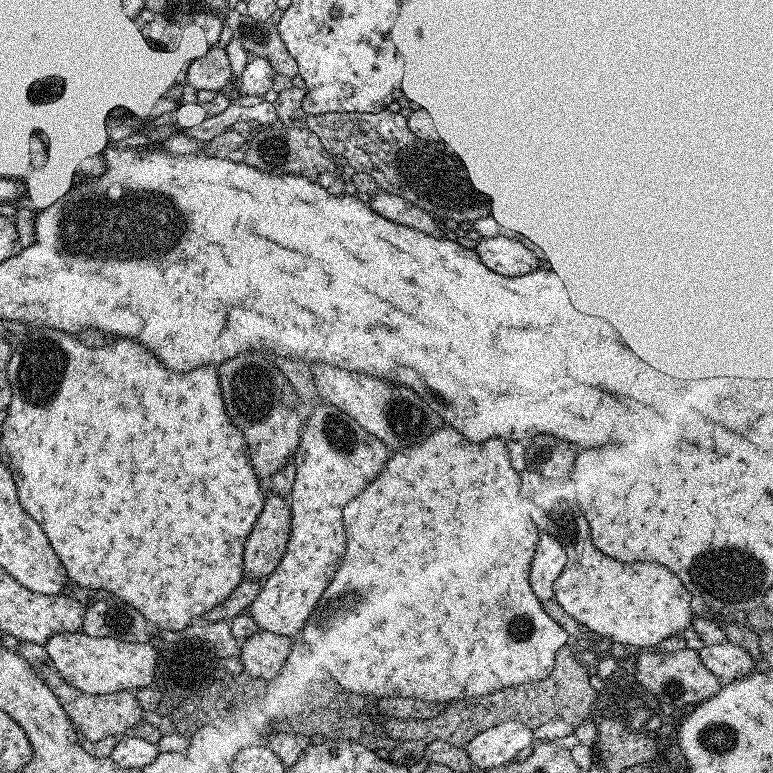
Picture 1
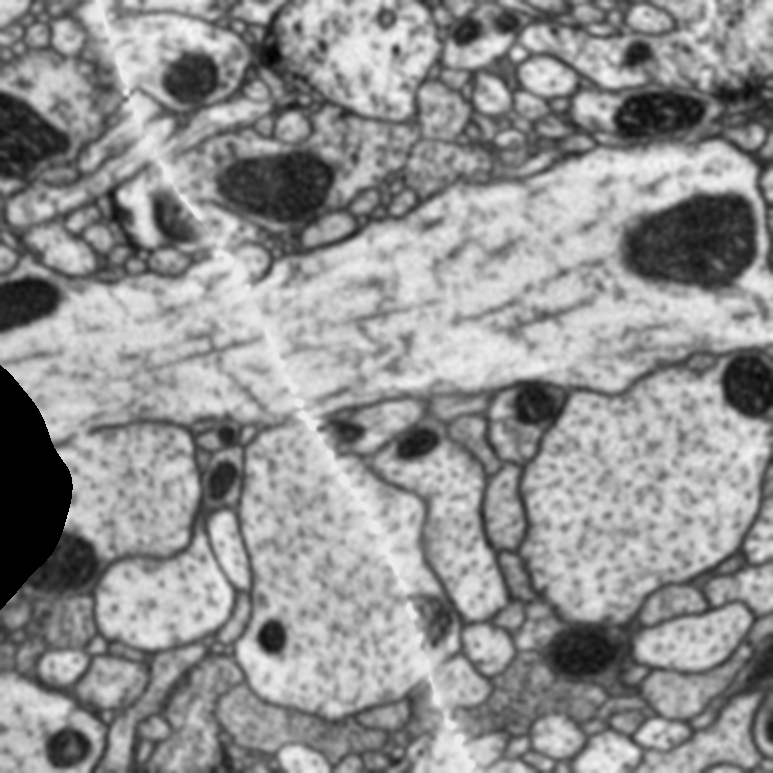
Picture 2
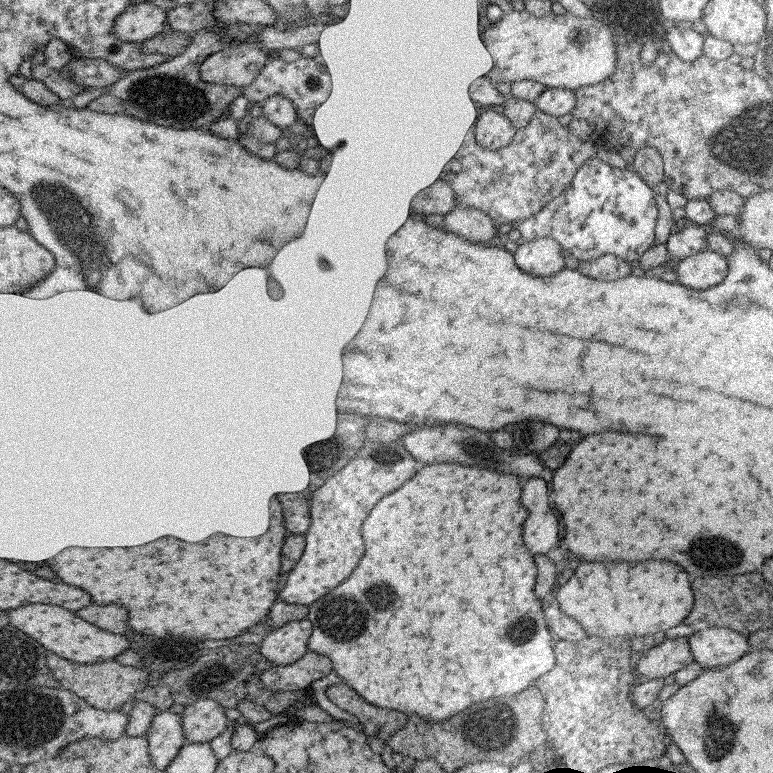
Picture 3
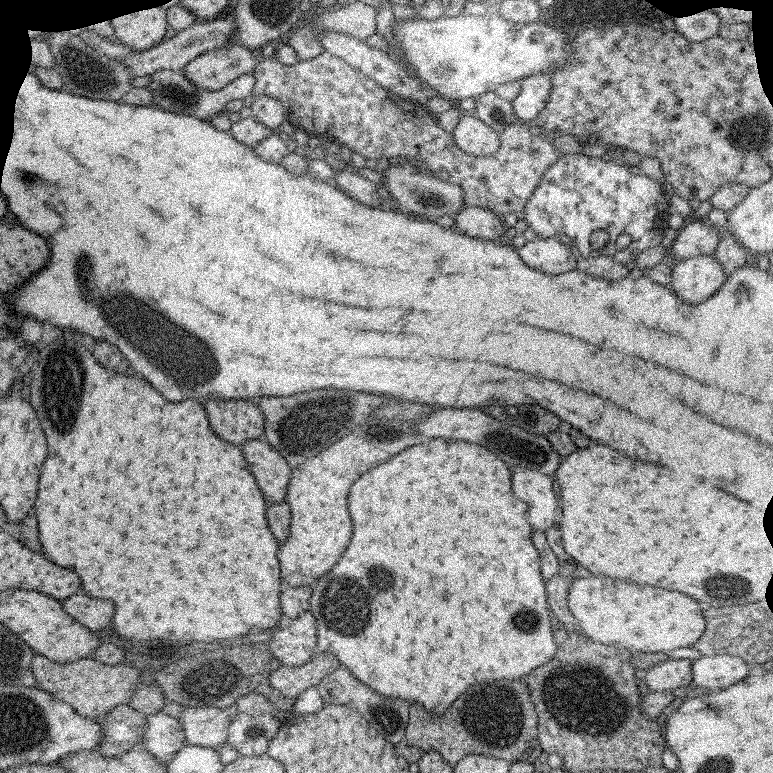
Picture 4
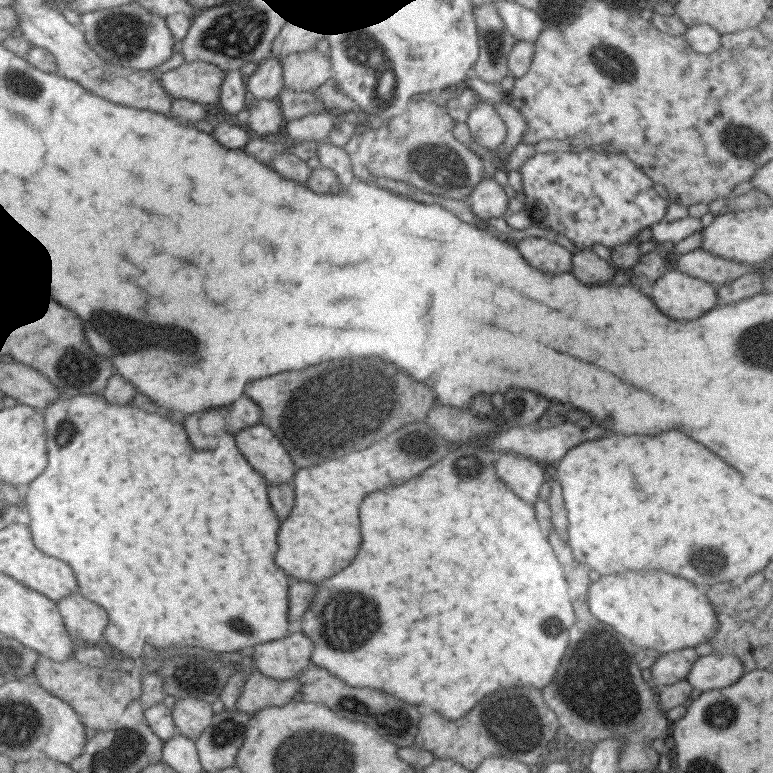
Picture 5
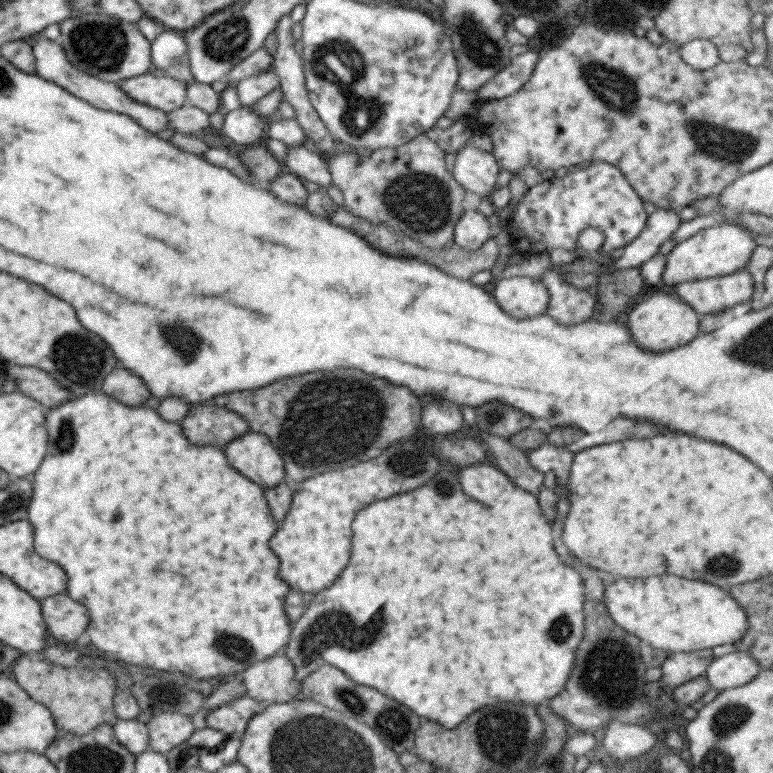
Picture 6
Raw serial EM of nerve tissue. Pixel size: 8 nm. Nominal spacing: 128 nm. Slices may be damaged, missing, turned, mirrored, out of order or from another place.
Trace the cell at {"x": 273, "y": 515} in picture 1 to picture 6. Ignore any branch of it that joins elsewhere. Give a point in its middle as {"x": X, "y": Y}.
{"x": 252, "y": 455}

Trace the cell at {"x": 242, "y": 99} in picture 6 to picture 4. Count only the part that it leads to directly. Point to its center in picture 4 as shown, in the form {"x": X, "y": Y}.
{"x": 171, "y": 91}

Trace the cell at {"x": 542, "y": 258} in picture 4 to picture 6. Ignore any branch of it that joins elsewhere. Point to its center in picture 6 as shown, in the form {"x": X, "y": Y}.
{"x": 521, "y": 297}

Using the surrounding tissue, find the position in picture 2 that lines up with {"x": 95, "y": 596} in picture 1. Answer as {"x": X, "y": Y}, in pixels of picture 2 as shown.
{"x": 696, "y": 581}

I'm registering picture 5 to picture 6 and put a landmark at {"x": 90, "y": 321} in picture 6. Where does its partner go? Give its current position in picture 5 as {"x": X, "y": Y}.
{"x": 104, "y": 331}

